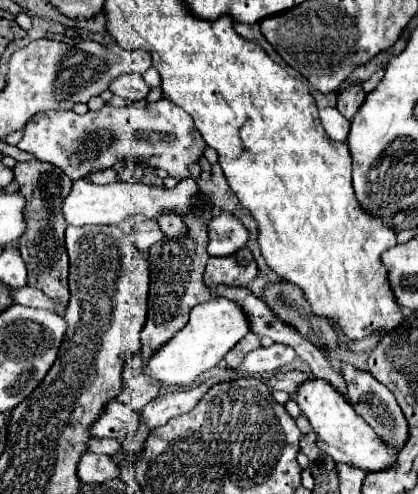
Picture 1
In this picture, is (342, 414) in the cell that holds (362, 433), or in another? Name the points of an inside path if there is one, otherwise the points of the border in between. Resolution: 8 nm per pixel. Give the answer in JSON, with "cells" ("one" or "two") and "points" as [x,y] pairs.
{"cells":"one","points":[[353,423]]}

